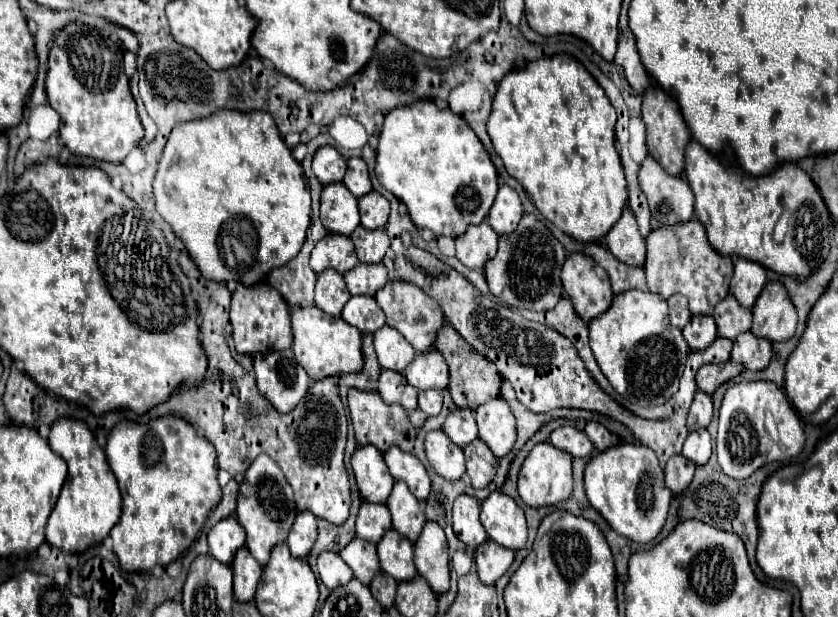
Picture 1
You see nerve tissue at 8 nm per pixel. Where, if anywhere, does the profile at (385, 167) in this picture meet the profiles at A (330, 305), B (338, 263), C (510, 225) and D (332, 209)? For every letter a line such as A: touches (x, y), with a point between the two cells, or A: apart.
A: apart
B: apart
C: touches (493, 201)
D: apart

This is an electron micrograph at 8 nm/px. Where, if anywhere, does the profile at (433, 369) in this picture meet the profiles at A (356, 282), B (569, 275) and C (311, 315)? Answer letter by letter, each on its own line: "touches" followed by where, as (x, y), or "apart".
A: apart
B: apart
C: apart

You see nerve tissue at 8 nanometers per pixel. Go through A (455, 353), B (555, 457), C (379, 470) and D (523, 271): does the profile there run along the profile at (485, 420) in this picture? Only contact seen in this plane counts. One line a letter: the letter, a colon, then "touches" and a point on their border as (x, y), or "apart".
A: touches (486, 401)
B: apart
C: apart
D: apart

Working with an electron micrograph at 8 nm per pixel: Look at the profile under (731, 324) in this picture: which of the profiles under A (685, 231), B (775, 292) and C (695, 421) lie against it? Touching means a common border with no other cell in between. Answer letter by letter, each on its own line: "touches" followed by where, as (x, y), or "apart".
A: touches (718, 303)
B: touches (750, 320)
C: apart

